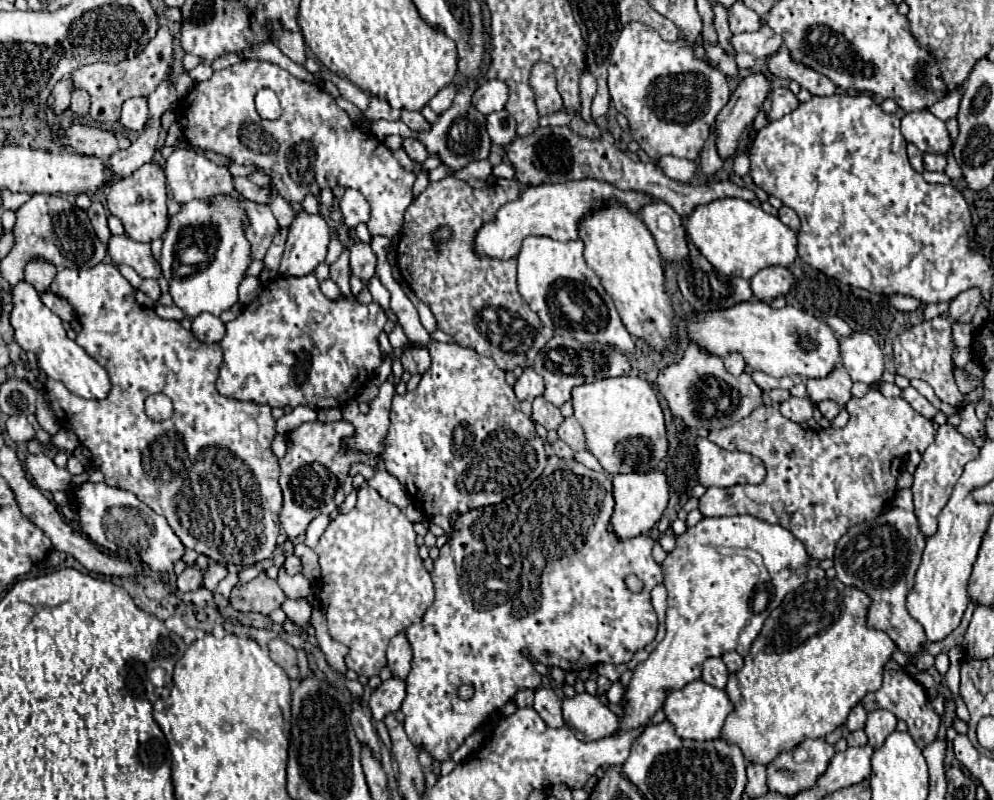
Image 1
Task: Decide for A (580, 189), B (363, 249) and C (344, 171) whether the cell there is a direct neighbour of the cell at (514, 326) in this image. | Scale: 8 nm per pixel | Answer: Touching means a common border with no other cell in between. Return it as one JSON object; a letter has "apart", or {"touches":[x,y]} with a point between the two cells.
{"A":{"touches":[483,224]},"B":"apart","C":{"touches":[403,218]}}

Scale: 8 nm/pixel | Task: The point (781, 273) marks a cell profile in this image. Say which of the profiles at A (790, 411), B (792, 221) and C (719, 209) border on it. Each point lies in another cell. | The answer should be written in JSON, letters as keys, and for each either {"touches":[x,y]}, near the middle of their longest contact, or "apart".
{"A":"apart","B":"apart","C":{"touches":[769,266]}}

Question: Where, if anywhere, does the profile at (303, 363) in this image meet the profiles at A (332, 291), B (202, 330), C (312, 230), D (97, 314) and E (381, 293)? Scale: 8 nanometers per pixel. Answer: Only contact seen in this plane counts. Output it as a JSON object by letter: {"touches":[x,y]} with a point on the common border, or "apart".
{"A":{"touches":[327,296]},"B":{"touches":[224,333]},"C":{"touches":[295,276]},"D":{"touches":[231,396]},"E":{"touches":[383,310]}}

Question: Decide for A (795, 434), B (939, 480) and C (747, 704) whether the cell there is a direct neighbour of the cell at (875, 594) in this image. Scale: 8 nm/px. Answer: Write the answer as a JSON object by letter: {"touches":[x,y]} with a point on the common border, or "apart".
{"A":{"touches":[852,527]},"B":{"touches":[918,525]},"C":{"touches":[867,612]}}

